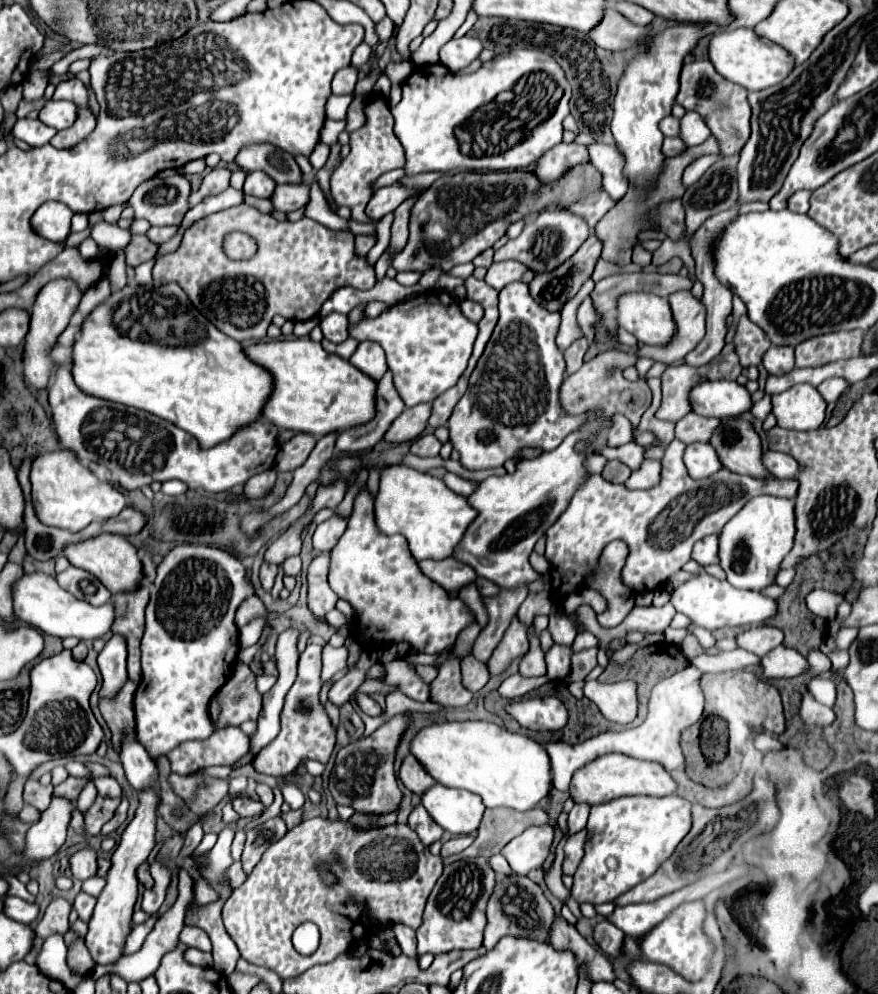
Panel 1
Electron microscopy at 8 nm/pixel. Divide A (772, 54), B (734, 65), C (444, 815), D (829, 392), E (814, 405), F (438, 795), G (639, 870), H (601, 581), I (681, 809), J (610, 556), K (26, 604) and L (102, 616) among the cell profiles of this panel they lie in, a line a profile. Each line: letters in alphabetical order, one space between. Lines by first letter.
A B
C F
D
E
G I
H J
K L

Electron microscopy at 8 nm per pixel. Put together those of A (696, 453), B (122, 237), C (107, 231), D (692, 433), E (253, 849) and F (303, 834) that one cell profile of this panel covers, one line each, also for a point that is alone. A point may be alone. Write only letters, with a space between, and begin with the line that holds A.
A
B C
D
E
F

